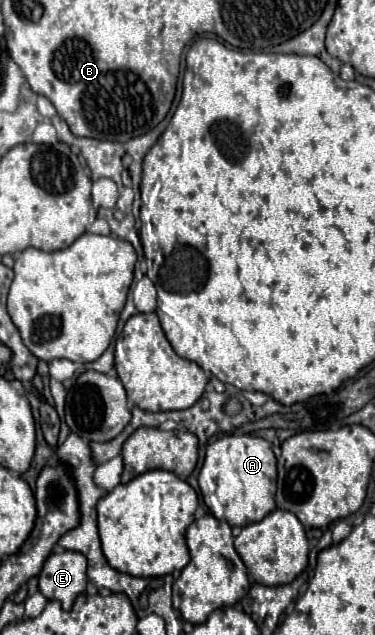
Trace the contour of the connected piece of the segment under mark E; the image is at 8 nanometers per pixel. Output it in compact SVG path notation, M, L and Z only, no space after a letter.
M78 551L50 555L38 575L40 593L46 599L62 603L64 611L72 609L74 599L86 589L86 559Z

